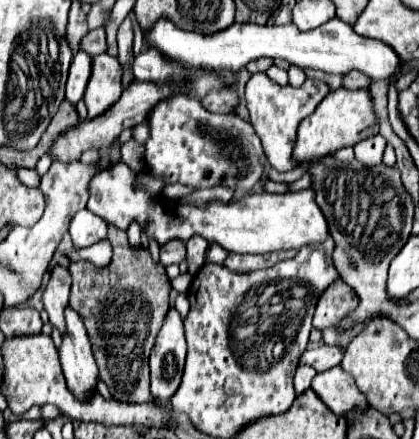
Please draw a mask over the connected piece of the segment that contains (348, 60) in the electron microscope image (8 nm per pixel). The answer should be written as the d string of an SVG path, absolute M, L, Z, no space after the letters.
M161 17L155 21L151 29L145 29L145 43L157 47L163 55L175 57L183 61L185 65L193 67L207 67L207 69L225 69L237 73L243 69L249 61L259 59L259 57L283 57L293 65L299 65L301 69L311 67L311 69L321 69L325 73L339 73L347 75L349 71L363 71L369 75L373 81L389 81L395 75L399 75L399 55L385 45L383 41L375 41L371 37L363 37L353 31L351 25L339 21L339 17L333 17L319 29L311 31L299 31L293 23L289 25L239 25L233 23L231 27L203 35L187 29L179 29L173 21L167 21Z

